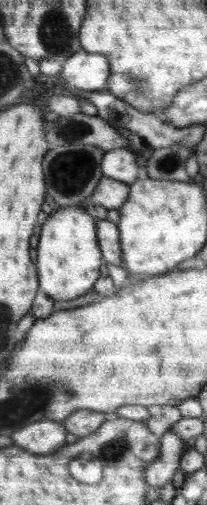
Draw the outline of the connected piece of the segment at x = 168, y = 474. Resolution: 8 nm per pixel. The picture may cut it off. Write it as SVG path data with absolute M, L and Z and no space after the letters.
M172 429L164 431L160 441L160 455L150 465L146 466L146 485L149 489L156 489L156 487L164 487L174 477L176 469L179 468L182 454L188 447L188 443L180 437L178 433Z

